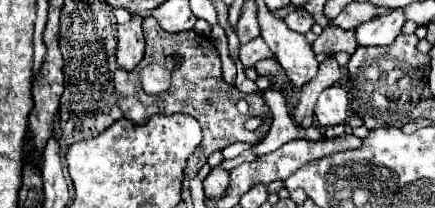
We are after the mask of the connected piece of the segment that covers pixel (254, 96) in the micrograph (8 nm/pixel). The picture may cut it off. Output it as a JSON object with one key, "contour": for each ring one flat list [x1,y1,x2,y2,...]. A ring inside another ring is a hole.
{"contour":[[152,16,144,18,142,28,144,28,144,38,146,38,146,54,144,54,142,62,132,72,128,72,128,70,124,72,124,68,118,68,116,76,114,76,114,90,118,96,118,106,122,108,126,118,142,122,142,120,150,118,152,114,176,114,176,112,184,112,184,114,194,116,202,126,204,138,200,142,200,146,196,148,196,154,192,154,188,158,188,170,192,174,196,174,206,164,206,158,212,152,222,150,228,144,234,144,234,142,254,144,254,142,262,140,262,136,270,130,270,124,272,124,272,114,270,114,270,108,268,108,264,96,260,92,250,92,246,98,248,100,248,114,240,114,236,110,236,102,244,94,238,92,236,88,228,86,222,80,220,58,218,58,218,52,216,52,210,38,198,36,194,30,168,34,158,26,158,22],[152,62,164,62,166,68,172,72,172,86,158,96,144,94,144,90,140,88,140,82,138,82,138,72,146,64,152,64],[252,116,260,116,264,122,258,130,248,132,244,128,244,122]]}

